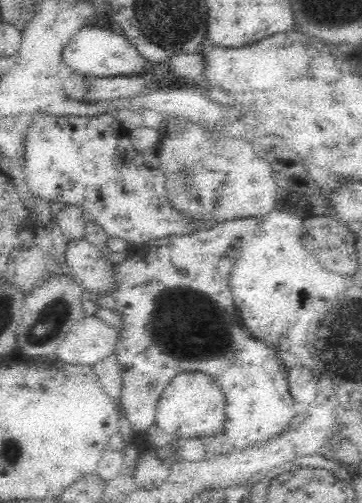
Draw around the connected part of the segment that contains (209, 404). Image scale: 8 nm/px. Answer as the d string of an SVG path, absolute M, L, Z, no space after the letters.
M181 372L169 381L156 405L156 424L164 442L217 433L225 419L225 397L217 381L203 373Z

